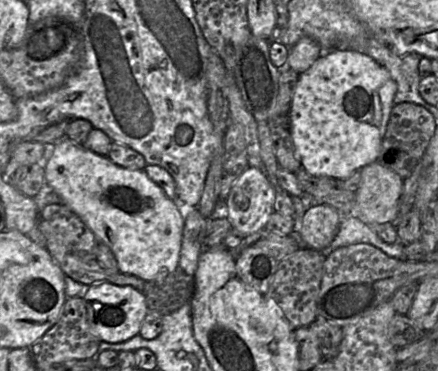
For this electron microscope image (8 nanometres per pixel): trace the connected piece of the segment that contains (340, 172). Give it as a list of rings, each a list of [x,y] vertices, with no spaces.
[[[353,50],[323,52],[310,68],[299,74],[289,111],[290,132],[301,167],[313,176],[330,177],[339,180],[349,178],[355,172],[360,172],[364,166],[377,161],[391,109],[394,105],[393,99],[396,91],[397,84],[390,73],[370,56]]]

